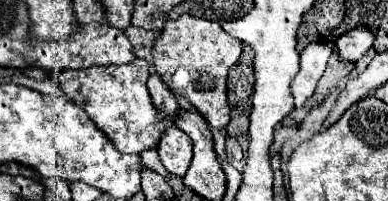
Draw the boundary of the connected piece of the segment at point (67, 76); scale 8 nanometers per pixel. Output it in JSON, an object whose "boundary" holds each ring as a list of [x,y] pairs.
{"boundary":[[[135,59],[127,65],[107,65],[107,67],[87,67],[77,71],[61,71],[55,75],[63,93],[77,105],[81,105],[91,121],[107,133],[109,141],[123,153],[141,153],[145,149],[153,149],[159,143],[159,137],[165,127],[175,125],[179,111],[163,119],[157,113],[155,105],[151,105],[151,97],[147,93],[147,77],[149,63],[145,59]]]}

